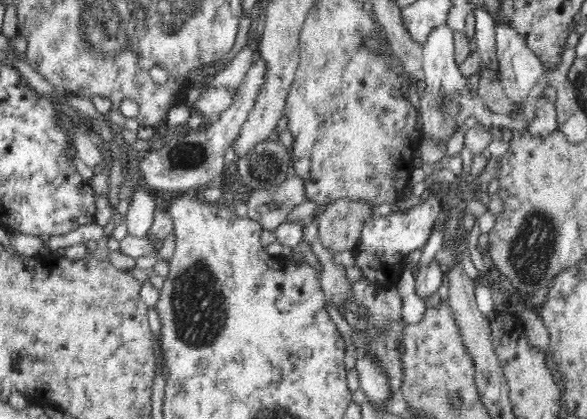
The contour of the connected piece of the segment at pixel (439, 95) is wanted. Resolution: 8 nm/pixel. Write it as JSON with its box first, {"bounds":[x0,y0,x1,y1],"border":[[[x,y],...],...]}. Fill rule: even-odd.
{"bounds":[419,24,499,144],"border":[[[445,24],[433,31],[431,46],[422,51],[425,90],[421,92],[419,98],[424,125],[421,130],[421,138],[447,144],[454,133],[454,129],[461,127],[470,114],[477,114],[477,118],[481,114],[481,120],[483,120],[485,110],[487,110],[487,114],[485,114],[487,120],[483,124],[487,124],[487,127],[493,126],[493,129],[499,130],[499,114],[493,113],[489,107],[485,106],[485,101],[480,96],[469,93],[467,76],[459,69],[459,64],[456,63],[453,56],[454,30]]]}

